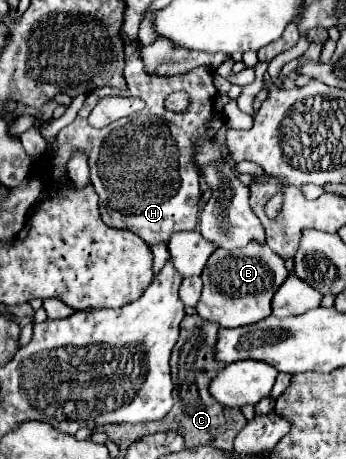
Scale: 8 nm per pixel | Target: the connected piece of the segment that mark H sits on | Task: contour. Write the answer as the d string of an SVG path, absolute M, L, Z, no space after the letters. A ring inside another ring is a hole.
M120 31L126 51L126 83L128 89L96 89L92 91L76 119L58 133L58 151L56 165L60 171L66 171L66 161L72 155L72 149L82 149L88 153L90 161L90 181L100 197L100 217L106 225L116 229L130 229L140 235L148 245L168 241L172 233L194 229L198 217L198 171L192 163L192 139L212 125L212 101L216 87L212 85L212 73L208 67L196 67L182 75L160 77L144 69L140 57L142 43L138 39L128 41ZM184 91L190 97L190 105L184 113L166 109L166 97ZM106 95L120 97L140 97L146 107L130 117L118 119L104 129L92 129L88 115L94 105Z

